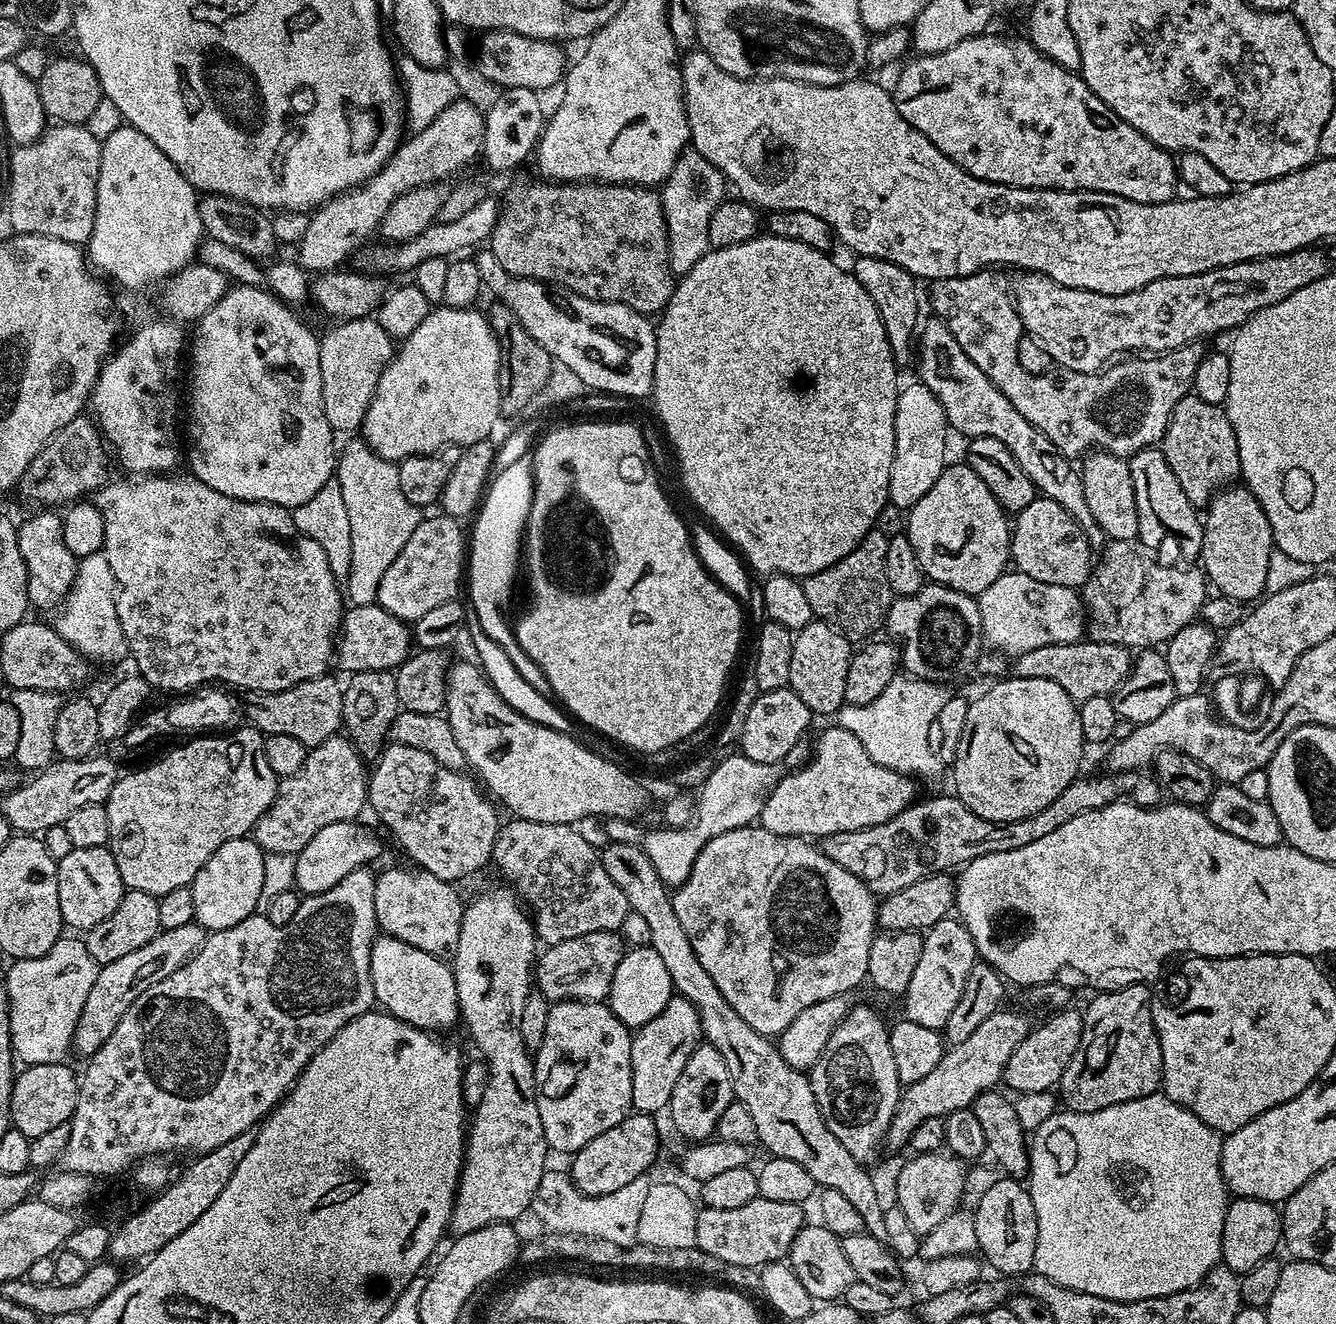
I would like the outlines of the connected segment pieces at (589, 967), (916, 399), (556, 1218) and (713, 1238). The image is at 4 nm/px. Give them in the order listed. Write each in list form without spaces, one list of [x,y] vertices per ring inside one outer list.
[[[594,931],[560,945],[551,945],[544,951],[537,959],[534,980],[537,991],[547,1001],[560,1003],[564,1000],[599,1000],[602,1002],[609,997],[611,982],[625,954],[626,945],[619,933]]]
[[[919,382],[905,383],[901,387],[900,397],[896,403],[894,426],[896,427],[896,449],[894,450],[894,466],[890,470],[888,503],[907,510],[913,508],[918,498],[923,498],[929,492],[930,486],[934,486],[934,482],[938,482],[938,478],[944,473],[946,467],[944,455],[948,452],[950,429],[946,414],[942,410],[942,402],[938,402],[938,398],[934,398],[934,394],[930,394],[930,390]]]
[[[547,1169],[532,1200],[532,1214],[544,1224],[547,1231],[592,1237],[595,1240],[612,1242],[623,1248],[633,1248],[638,1243],[639,1217],[653,1181],[649,1175],[634,1178],[629,1185],[614,1190],[611,1194],[584,1195],[576,1188],[567,1171]]]
[[[757,1198],[738,1210],[701,1207],[696,1214],[696,1247],[718,1258],[729,1269],[753,1268],[783,1261],[792,1243],[806,1227],[805,1209],[794,1202],[774,1202]]]

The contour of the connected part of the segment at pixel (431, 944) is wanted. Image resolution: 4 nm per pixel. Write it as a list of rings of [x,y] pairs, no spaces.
[[[415,866],[388,868],[376,876],[374,906],[376,923],[381,933],[396,936],[418,950],[426,950],[441,958],[455,953],[464,917],[465,901],[460,901],[455,883],[438,878]]]

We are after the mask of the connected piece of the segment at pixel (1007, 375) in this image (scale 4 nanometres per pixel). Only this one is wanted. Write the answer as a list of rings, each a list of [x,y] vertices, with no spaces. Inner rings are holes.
[[[981,270],[974,276],[931,281],[932,308],[936,311],[933,313],[946,322],[950,334],[958,338],[958,346],[966,350],[970,362],[974,362],[978,370],[982,370],[982,374],[986,374],[986,378],[990,378],[990,382],[994,382],[994,386],[998,386],[998,390],[1010,398],[1014,410],[1018,410],[1026,422],[1042,430],[1042,434],[1046,434],[1046,438],[1050,438],[1050,442],[1054,442],[1054,446],[1058,446],[1058,450],[1062,450],[1062,454],[1069,458],[1084,458],[1093,450],[1130,458],[1138,450],[1159,445],[1168,429],[1170,414],[1174,414],[1174,406],[1178,406],[1182,397],[1193,391],[1192,383],[1201,353],[1189,346],[1163,354],[1120,358],[1098,372],[1075,372],[1066,368],[1037,376],[1026,374],[1026,370],[1022,370],[1018,363],[1018,342],[1026,333],[1016,302],[1012,299],[1009,285],[1005,281],[1003,284],[992,272],[995,271]]]

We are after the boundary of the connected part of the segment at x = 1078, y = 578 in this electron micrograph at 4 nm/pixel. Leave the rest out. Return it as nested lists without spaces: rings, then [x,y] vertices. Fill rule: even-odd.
[[[1038,498],[1015,513],[1010,528],[1010,560],[1019,571],[1038,578],[1038,582],[1080,590],[1094,567],[1094,549],[1058,502]]]

